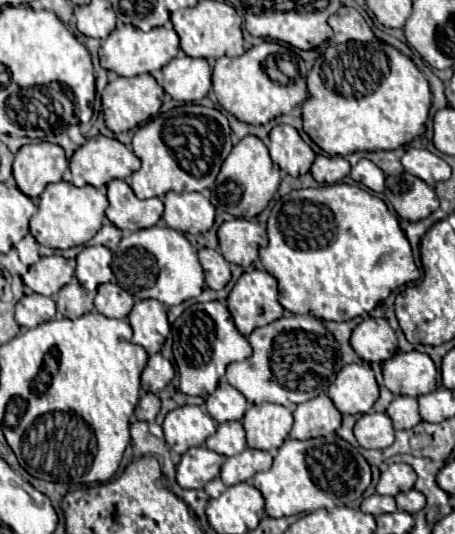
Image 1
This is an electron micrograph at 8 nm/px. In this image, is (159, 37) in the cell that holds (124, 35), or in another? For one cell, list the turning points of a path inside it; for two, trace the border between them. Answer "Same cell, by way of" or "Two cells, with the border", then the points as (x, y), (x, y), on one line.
Same cell, by way of (142, 38)

